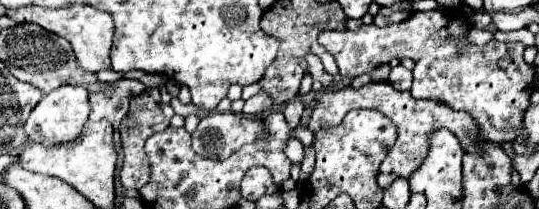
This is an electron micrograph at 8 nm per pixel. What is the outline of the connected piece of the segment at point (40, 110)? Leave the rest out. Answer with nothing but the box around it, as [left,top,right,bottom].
[25,86,89,146]

